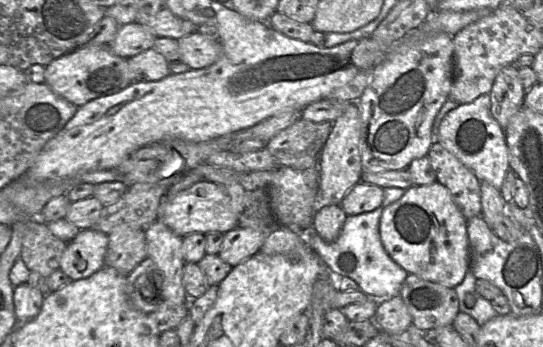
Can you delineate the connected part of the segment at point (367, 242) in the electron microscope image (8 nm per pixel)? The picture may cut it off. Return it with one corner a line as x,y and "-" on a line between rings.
401,188
384,189
384,199
380,207
372,212
347,216
338,239
328,243
314,230
309,231
306,244
318,255
329,271
341,277
354,280
360,290
378,304
385,299
399,296
402,284
408,273
400,267
385,251
380,238
380,218
383,211
398,201
406,190

